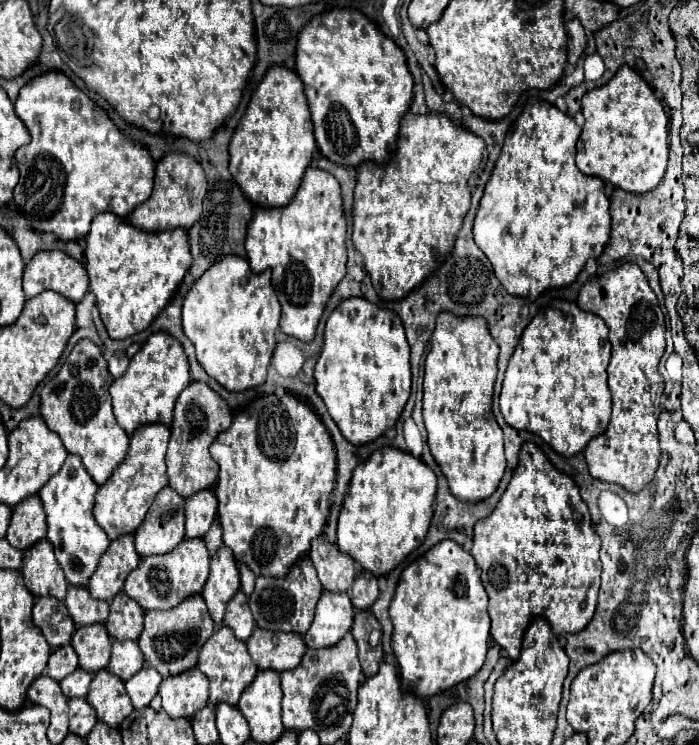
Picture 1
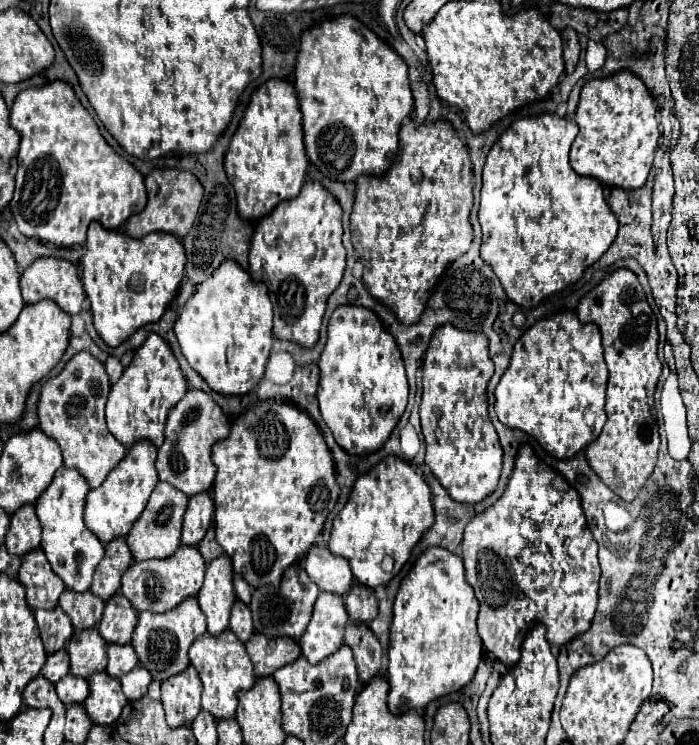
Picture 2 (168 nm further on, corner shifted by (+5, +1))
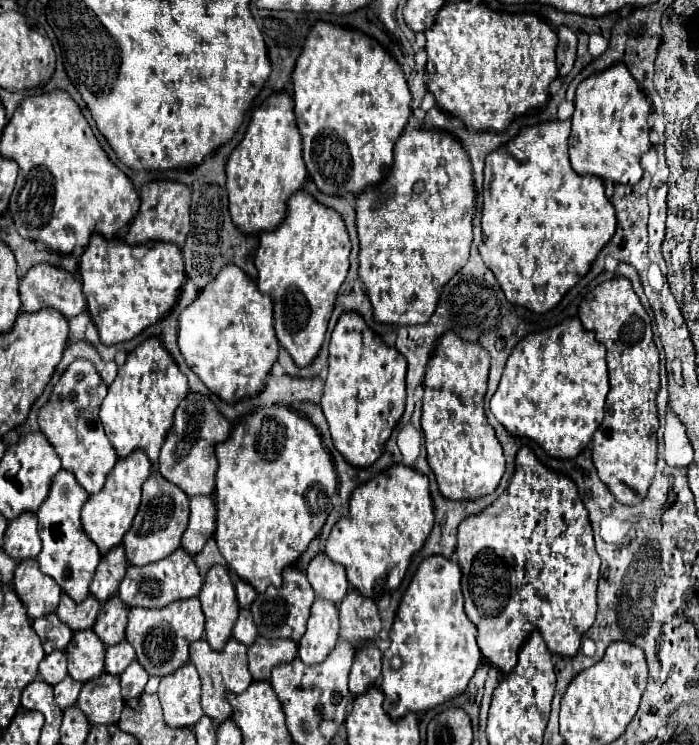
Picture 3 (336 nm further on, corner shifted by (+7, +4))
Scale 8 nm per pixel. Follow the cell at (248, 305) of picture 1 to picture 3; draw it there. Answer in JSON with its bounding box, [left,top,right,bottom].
[179,266,279,402]

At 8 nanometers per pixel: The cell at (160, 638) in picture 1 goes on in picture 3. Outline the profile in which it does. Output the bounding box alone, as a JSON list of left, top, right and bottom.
[127,598,205,676]

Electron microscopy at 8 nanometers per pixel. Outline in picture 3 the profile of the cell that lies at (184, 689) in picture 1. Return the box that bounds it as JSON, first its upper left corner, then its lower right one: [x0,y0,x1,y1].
[159,662,203,728]

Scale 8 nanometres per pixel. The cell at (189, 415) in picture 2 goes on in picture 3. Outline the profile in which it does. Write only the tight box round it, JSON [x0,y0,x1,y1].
[159,392,231,496]

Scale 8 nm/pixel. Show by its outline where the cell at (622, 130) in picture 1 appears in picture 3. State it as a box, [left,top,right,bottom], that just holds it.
[571,64,651,184]

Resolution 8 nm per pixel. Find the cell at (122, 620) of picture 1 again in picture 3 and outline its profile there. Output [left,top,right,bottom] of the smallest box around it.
[93,596,127,644]

